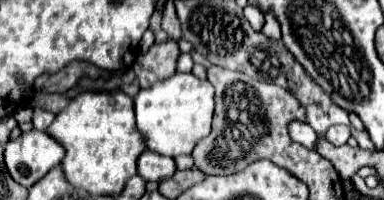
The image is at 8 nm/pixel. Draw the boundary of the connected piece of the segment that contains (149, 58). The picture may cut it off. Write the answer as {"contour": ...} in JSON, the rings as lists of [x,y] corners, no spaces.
{"contour":[[[166,39],[162,43],[154,43],[148,53],[140,55],[134,61],[134,73],[140,87],[150,87],[152,83],[166,79],[176,73],[176,59],[180,55],[178,41]]]}

